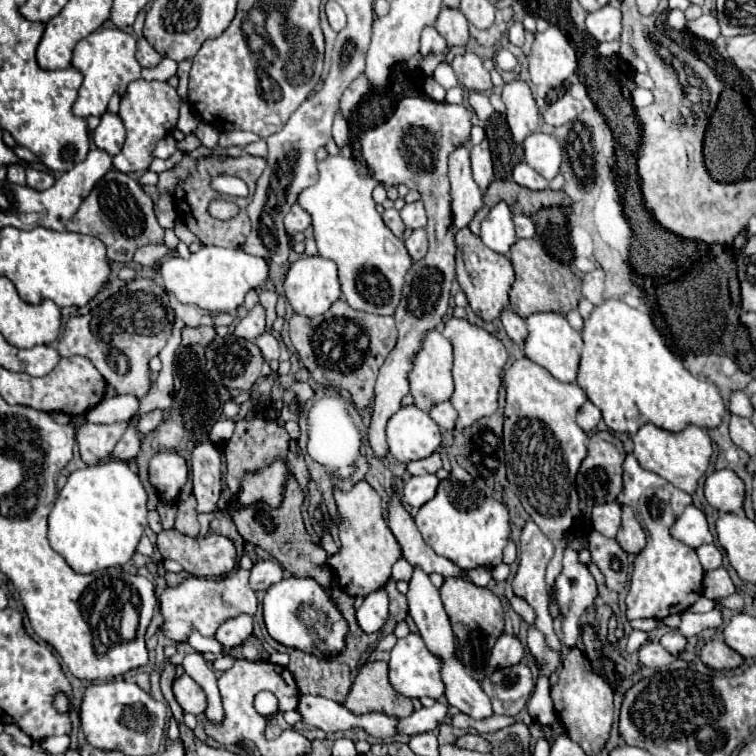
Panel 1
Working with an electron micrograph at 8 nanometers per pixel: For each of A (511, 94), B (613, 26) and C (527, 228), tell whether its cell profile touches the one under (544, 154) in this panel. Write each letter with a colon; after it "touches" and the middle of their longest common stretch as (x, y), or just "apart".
A: touches (530, 134)
B: apart
C: apart

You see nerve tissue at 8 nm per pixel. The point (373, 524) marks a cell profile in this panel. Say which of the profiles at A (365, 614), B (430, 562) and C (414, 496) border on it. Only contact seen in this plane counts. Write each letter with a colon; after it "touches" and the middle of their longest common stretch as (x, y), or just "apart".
A: touches (372, 591)
B: touches (395, 537)
C: apart

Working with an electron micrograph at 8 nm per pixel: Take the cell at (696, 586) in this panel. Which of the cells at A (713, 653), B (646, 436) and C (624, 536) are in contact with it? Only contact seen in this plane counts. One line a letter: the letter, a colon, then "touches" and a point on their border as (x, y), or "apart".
A: apart
B: touches (657, 474)
C: touches (641, 525)

